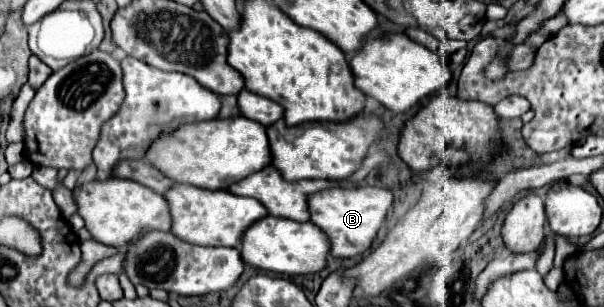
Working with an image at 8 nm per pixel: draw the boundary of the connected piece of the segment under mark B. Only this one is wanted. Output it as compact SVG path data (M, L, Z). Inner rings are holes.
M358 187L358 189L330 189L320 191L318 195L310 195L310 213L312 223L318 225L330 237L330 253L334 257L352 259L366 253L378 231L384 227L396 203L396 195L390 189L382 187Z

